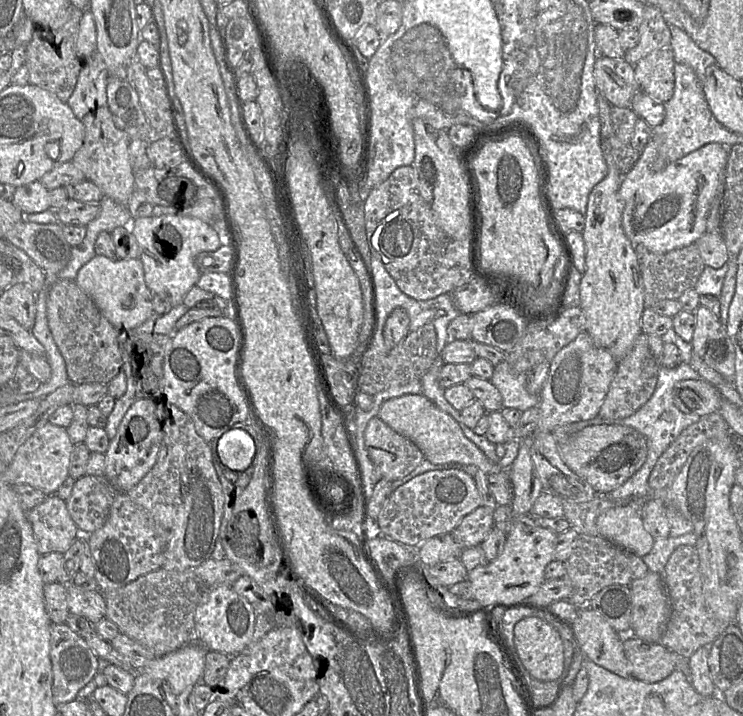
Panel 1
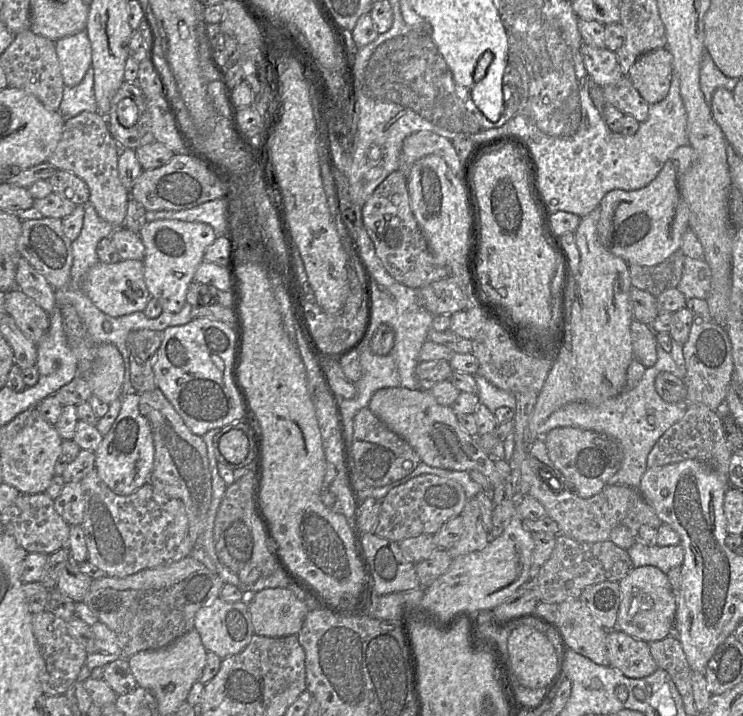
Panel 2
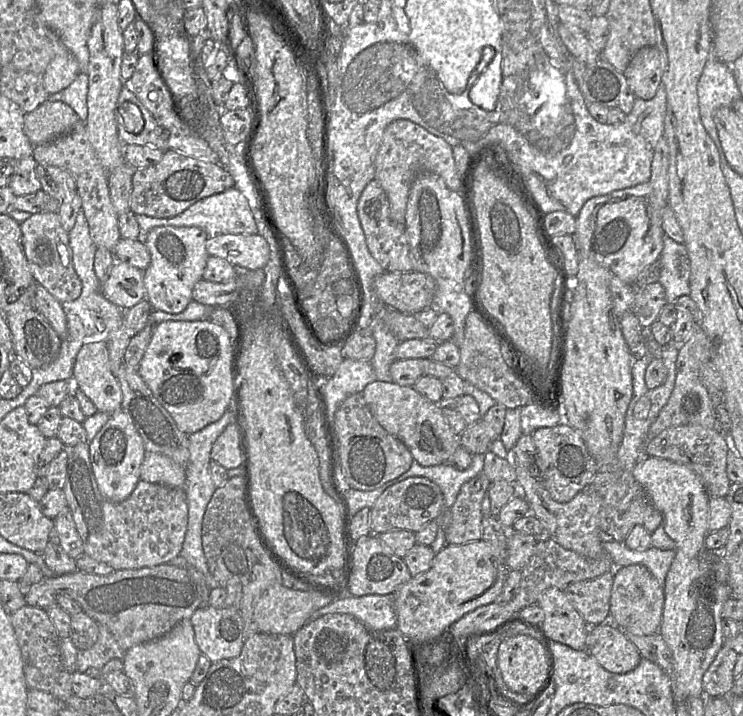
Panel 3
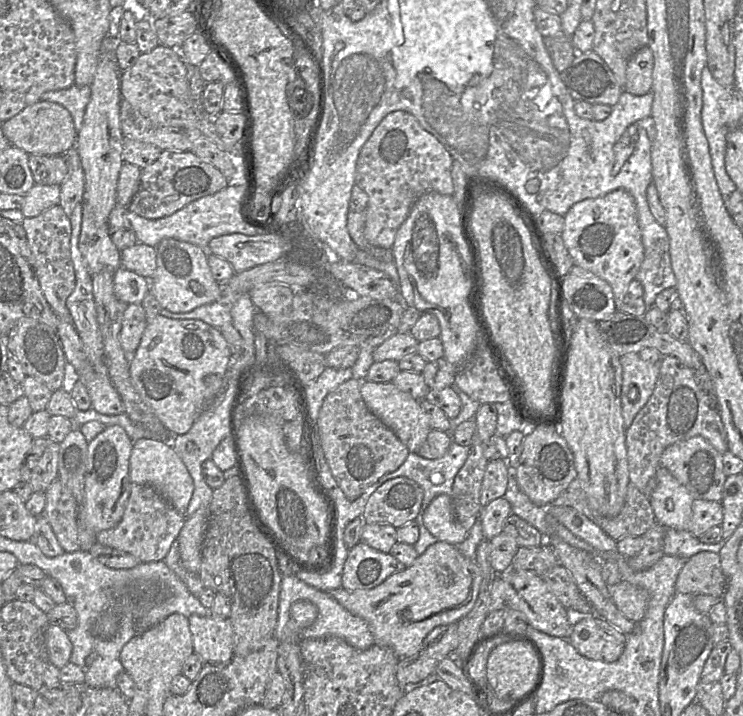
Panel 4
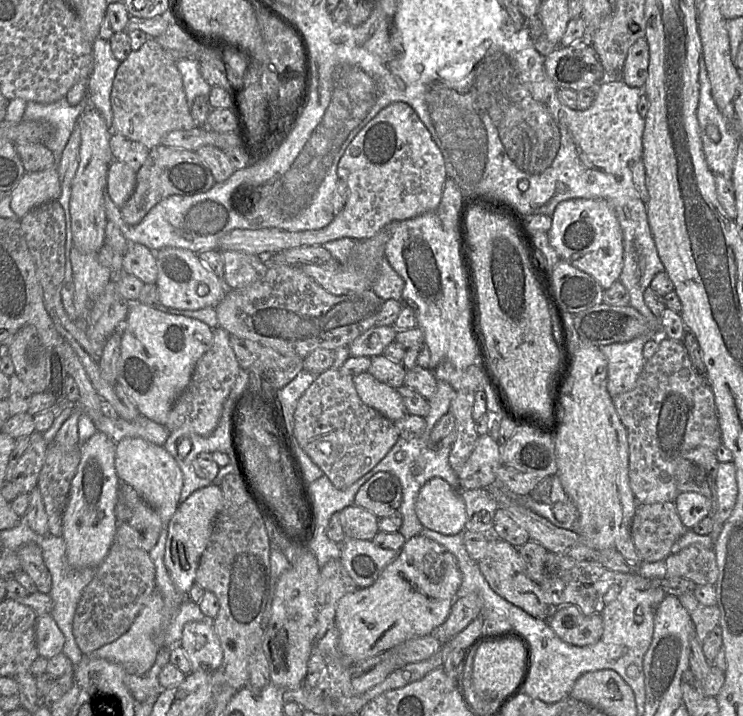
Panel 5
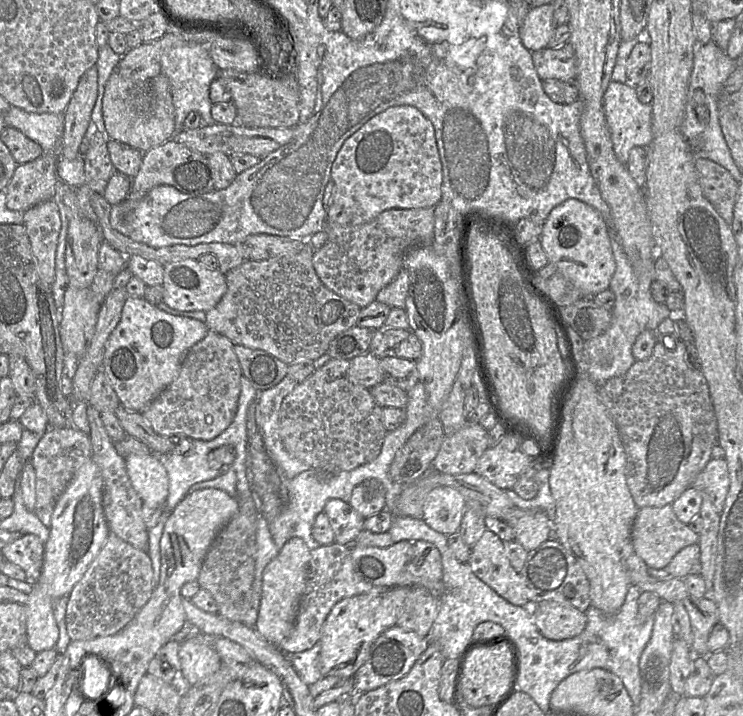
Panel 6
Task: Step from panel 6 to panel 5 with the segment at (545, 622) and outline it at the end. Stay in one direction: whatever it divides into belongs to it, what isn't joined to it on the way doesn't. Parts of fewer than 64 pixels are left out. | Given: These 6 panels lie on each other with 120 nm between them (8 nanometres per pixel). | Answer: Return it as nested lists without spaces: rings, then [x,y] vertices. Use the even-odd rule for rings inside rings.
[[[572,604],[558,607],[547,620],[552,631],[562,641],[578,646],[588,646],[599,641],[603,634],[600,614],[584,615]]]

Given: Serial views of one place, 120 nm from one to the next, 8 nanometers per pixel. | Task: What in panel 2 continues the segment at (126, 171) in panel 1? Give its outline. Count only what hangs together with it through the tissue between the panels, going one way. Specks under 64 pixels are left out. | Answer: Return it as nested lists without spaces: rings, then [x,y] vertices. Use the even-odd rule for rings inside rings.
[[[82,112],[75,117],[66,118],[60,141],[46,161],[56,169],[71,172],[82,179],[90,191],[88,204],[95,208],[100,218],[116,229],[124,225],[127,205],[131,199],[131,192],[119,179],[120,151],[121,148],[110,133],[106,118],[98,113]]]

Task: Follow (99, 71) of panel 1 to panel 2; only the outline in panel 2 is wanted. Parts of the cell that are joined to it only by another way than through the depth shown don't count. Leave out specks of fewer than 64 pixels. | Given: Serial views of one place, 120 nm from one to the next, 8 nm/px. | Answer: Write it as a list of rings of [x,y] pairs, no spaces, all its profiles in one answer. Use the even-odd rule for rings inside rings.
[[[87,70],[83,80],[73,87],[65,87],[59,112],[65,118],[72,118],[82,112],[97,112],[97,104],[94,95],[94,71]]]

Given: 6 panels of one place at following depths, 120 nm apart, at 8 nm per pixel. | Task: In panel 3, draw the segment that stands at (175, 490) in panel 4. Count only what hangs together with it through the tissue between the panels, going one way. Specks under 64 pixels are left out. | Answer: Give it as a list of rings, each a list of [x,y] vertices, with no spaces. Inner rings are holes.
[[[146,451],[140,467],[140,480],[184,490],[186,470],[170,457]]]

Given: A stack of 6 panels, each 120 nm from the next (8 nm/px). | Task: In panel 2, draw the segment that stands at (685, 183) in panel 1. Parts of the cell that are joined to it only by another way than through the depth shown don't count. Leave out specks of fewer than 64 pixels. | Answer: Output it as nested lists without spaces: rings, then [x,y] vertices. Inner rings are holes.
[[[690,145],[677,148],[666,161],[654,180],[636,190],[614,189],[599,204],[600,218],[597,232],[601,244],[612,254],[624,259],[628,265],[657,265],[680,249],[682,236],[689,227],[689,209],[682,193],[683,177],[695,161],[695,150]]]

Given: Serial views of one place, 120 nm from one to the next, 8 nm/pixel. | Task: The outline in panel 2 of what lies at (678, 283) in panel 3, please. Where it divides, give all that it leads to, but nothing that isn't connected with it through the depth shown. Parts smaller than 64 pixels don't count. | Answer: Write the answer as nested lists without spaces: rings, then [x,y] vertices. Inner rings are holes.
[[[686,256],[682,278],[676,287],[687,299],[705,299],[710,291],[712,272],[703,259],[693,259]]]

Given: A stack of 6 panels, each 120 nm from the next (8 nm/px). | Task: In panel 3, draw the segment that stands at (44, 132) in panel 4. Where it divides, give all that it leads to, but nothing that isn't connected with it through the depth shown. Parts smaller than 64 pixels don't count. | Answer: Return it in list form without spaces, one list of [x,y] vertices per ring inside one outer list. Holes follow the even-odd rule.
[[[48,99],[24,115],[23,131],[36,147],[70,132],[79,121],[70,106]]]

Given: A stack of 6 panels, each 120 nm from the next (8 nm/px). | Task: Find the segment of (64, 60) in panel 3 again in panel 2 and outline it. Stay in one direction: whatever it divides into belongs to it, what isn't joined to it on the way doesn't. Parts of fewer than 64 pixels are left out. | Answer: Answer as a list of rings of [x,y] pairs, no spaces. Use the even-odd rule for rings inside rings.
[[[86,29],[57,40],[55,48],[65,86],[77,86],[92,61],[92,49]]]

